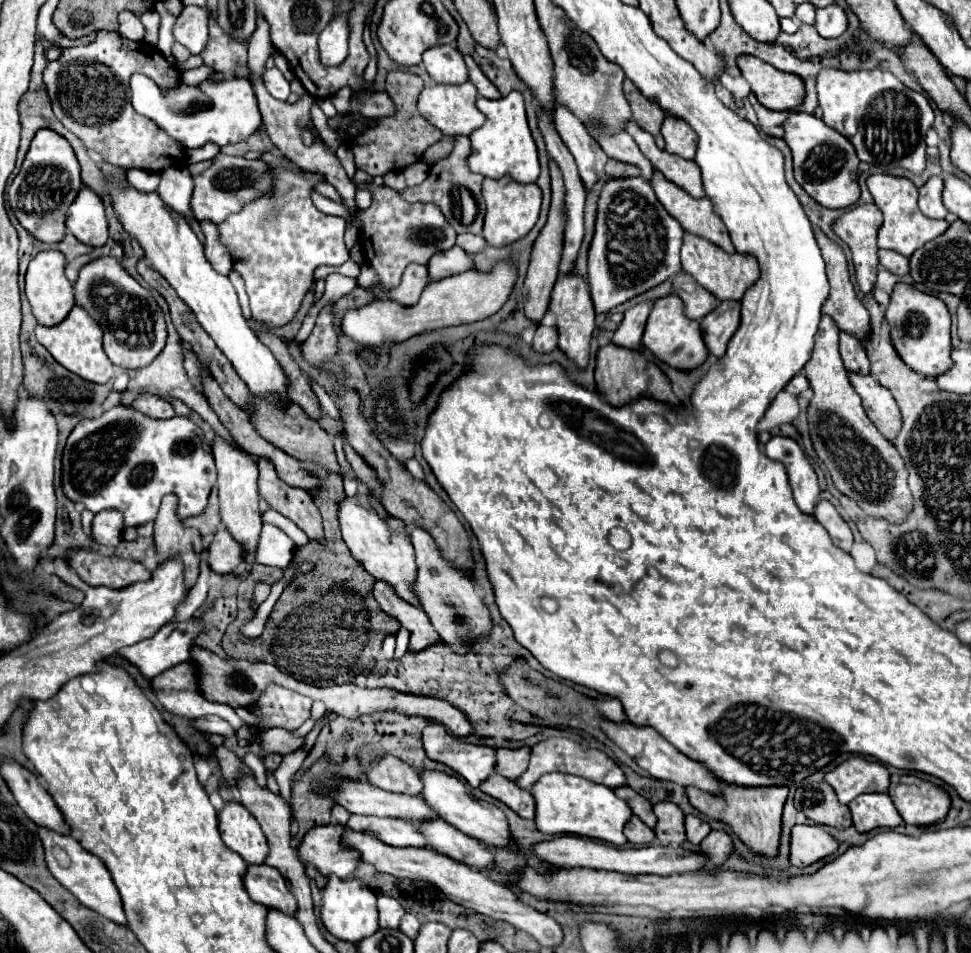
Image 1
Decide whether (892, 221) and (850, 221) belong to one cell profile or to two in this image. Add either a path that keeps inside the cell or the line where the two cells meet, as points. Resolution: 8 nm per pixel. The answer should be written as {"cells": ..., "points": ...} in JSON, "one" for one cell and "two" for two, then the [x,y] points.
{"cells":"two","points":[[872,203],[875,203],[875,206],[878,206],[882,212],[882,226],[879,228],[877,238],[877,244],[880,249]]}

